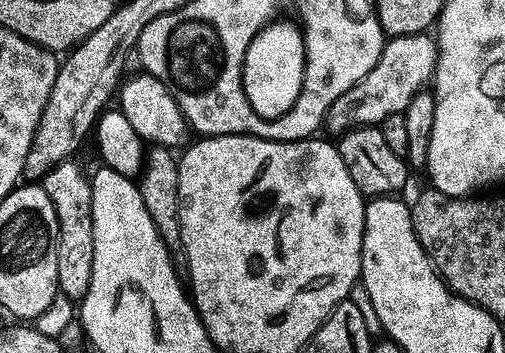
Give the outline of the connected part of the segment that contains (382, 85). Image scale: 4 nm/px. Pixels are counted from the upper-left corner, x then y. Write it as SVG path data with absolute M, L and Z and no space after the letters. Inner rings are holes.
M431 35L411 36L410 38L389 39L384 45L382 58L378 58L378 66L350 90L338 102L334 102L334 118L336 128L340 130L350 124L356 128L356 122L376 118L376 125L383 126L386 118L402 116L414 98L425 91L433 83L436 74L436 63L440 57L437 41ZM432 39L432 40L431 40Z

